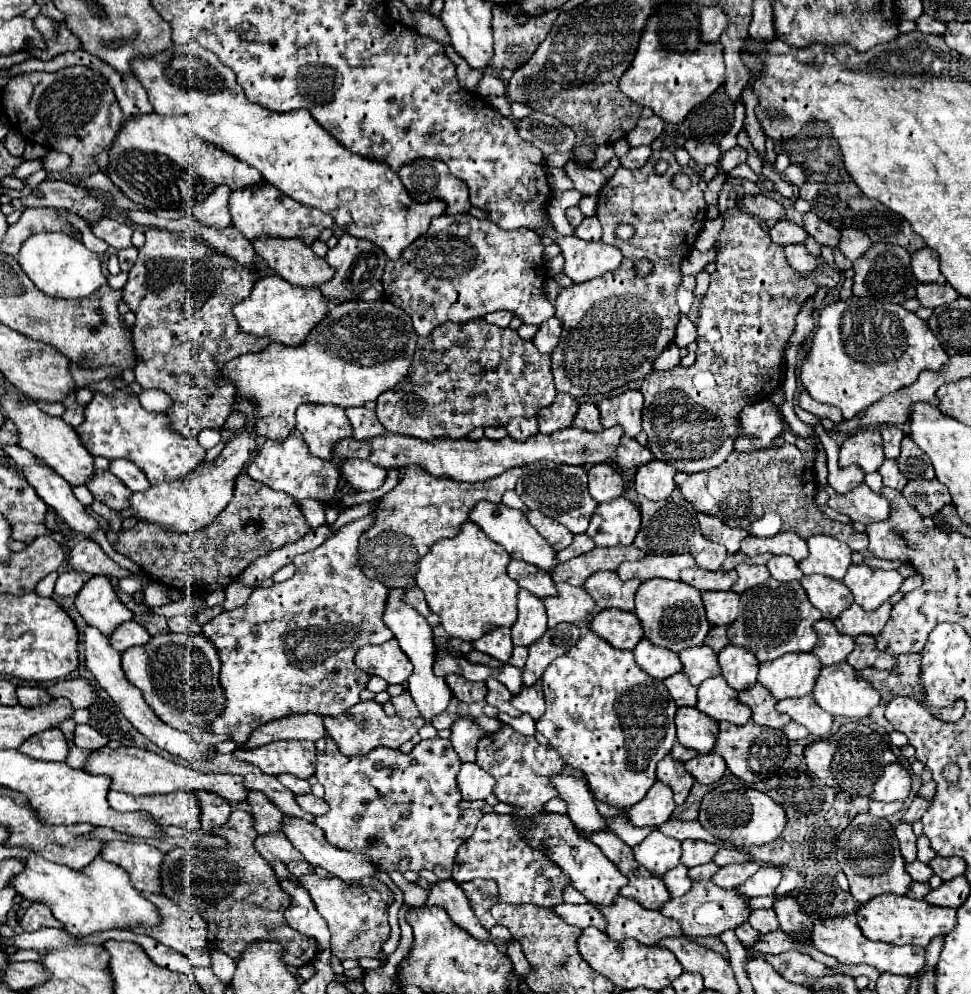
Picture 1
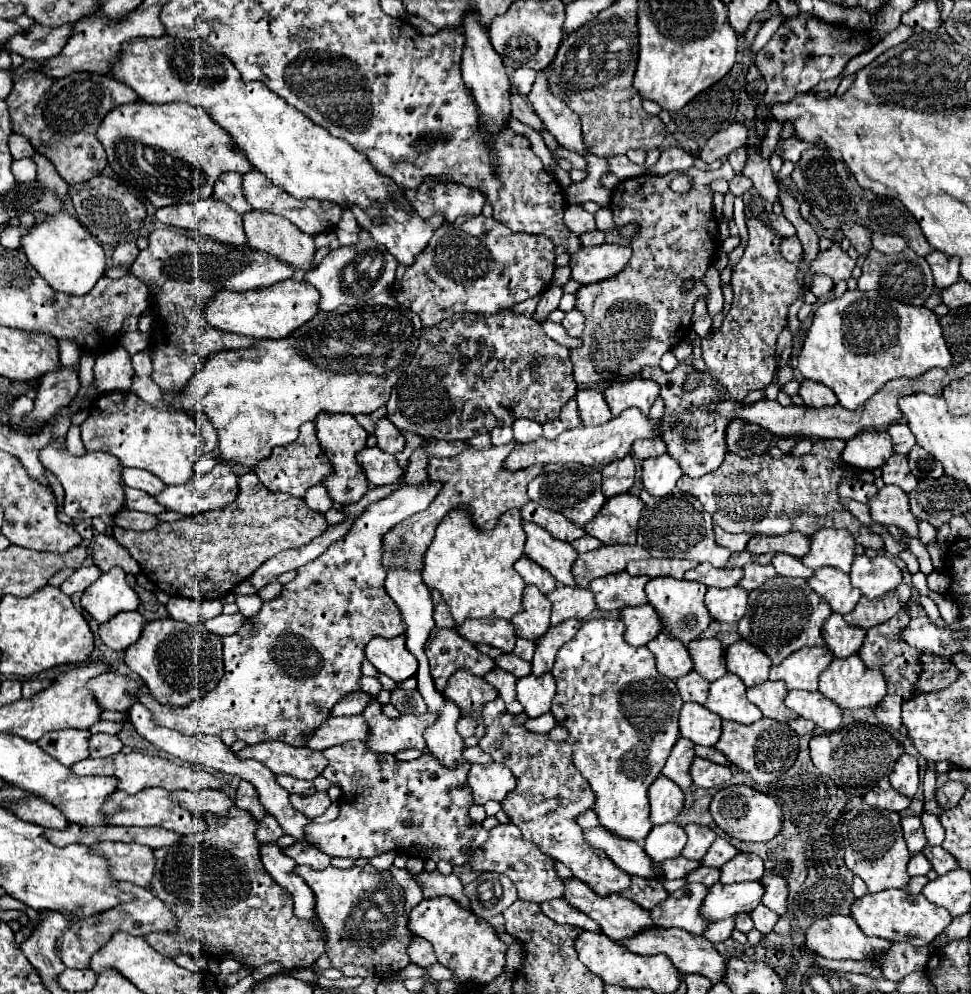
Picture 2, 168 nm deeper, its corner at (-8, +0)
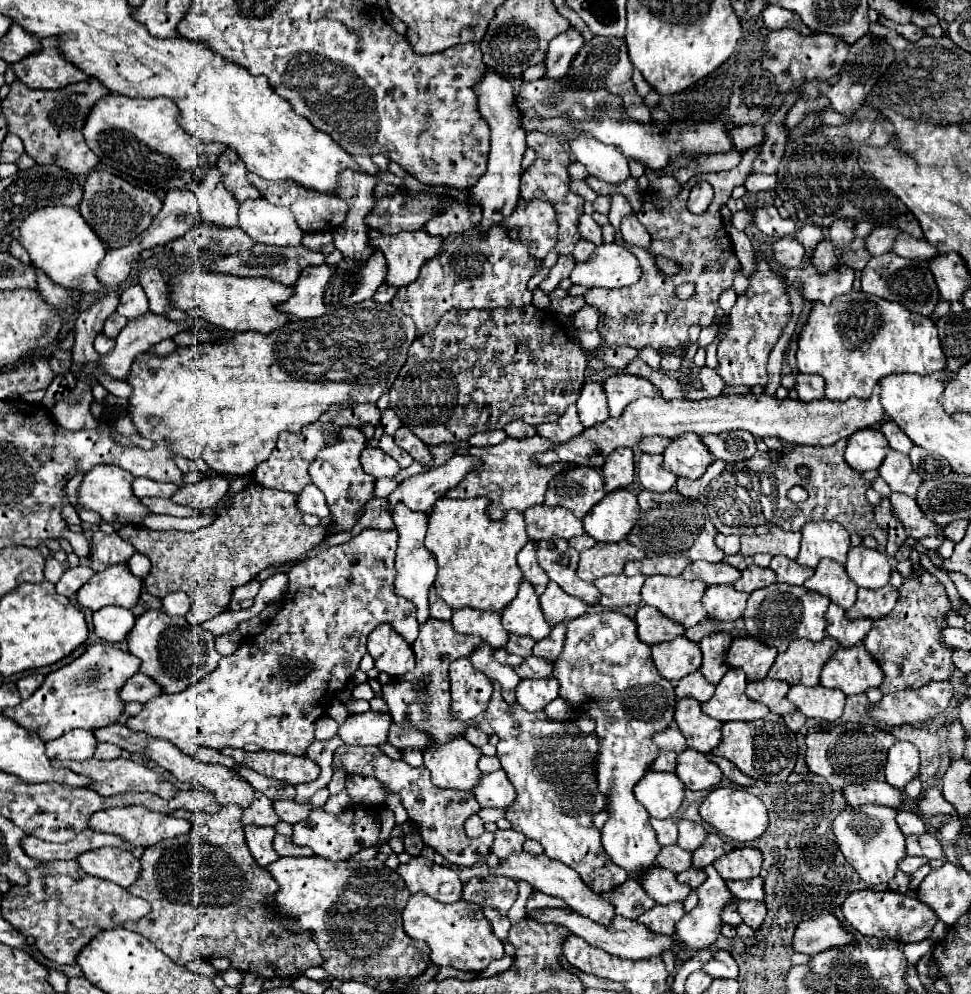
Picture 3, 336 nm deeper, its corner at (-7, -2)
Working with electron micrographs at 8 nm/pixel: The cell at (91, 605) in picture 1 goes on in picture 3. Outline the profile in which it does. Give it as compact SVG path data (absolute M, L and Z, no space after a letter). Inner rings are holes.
M117 564L103 572L97 572L85 588L77 592L81 606L97 612L103 606L121 606L133 608L141 594L141 580L135 578L125 564Z

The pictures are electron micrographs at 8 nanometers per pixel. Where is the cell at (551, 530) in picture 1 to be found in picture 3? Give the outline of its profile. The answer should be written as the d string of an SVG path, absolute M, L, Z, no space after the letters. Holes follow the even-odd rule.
M539 504L527 508L523 516L531 540L571 540L573 536L583 534L583 522L565 508L551 508Z

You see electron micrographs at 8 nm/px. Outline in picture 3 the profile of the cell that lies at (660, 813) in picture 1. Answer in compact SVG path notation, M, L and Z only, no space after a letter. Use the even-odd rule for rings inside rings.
M649 770L635 788L635 798L647 808L653 818L673 816L683 802L685 786L671 772L653 772Z

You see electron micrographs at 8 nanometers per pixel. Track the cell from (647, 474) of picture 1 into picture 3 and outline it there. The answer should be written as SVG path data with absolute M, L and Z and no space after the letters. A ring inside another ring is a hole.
M643 454L639 460L639 482L645 490L669 492L675 486L677 476L663 468L661 454Z

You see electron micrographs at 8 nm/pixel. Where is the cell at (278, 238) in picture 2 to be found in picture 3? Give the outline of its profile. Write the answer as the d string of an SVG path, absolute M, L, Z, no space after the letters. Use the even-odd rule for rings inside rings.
M261 198L239 204L239 226L257 244L299 246L303 240L303 232L289 208L273 206Z

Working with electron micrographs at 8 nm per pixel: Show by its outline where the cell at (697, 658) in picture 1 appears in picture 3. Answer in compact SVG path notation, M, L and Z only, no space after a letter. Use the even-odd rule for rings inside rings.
M715 632L705 636L699 642L699 648L703 652L703 664L699 670L707 682L717 684L729 670L729 664L725 664L725 656L727 656L731 640L733 638L727 632Z

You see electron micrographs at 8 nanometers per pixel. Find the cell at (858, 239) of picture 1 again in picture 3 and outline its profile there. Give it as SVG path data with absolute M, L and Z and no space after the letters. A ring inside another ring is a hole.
M899 234L893 242L893 252L903 258L919 258L919 260L929 260L937 256L937 250L927 240L917 240L911 234Z

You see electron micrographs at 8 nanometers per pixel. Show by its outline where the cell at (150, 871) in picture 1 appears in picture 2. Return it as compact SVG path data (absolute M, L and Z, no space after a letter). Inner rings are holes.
M96 842L94 854L104 854L116 880L128 880L136 886L146 886L152 880L156 860L152 850L146 846L124 842Z

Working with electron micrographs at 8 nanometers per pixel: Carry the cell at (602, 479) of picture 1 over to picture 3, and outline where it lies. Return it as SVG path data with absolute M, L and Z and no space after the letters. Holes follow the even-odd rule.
M617 448L617 452L613 452L613 456L609 456L605 466L601 468L605 492L615 492L629 486L633 482L633 470L633 452L629 448Z

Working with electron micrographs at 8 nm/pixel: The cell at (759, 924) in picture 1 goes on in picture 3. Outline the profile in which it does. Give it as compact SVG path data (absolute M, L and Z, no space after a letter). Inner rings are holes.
M739 902L739 914L747 926L759 930L767 916L767 908L765 904L757 904L757 902Z

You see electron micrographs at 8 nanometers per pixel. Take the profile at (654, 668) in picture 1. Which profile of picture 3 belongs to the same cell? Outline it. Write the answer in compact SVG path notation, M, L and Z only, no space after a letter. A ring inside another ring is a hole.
M685 636L651 646L659 674L671 682L679 682L701 666L701 650Z

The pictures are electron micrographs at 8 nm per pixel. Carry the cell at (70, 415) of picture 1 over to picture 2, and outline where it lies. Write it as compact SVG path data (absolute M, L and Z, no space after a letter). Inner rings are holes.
M70 338L58 340L58 352L60 352L62 366L74 366L76 362L80 362L80 350L76 340L70 340Z

